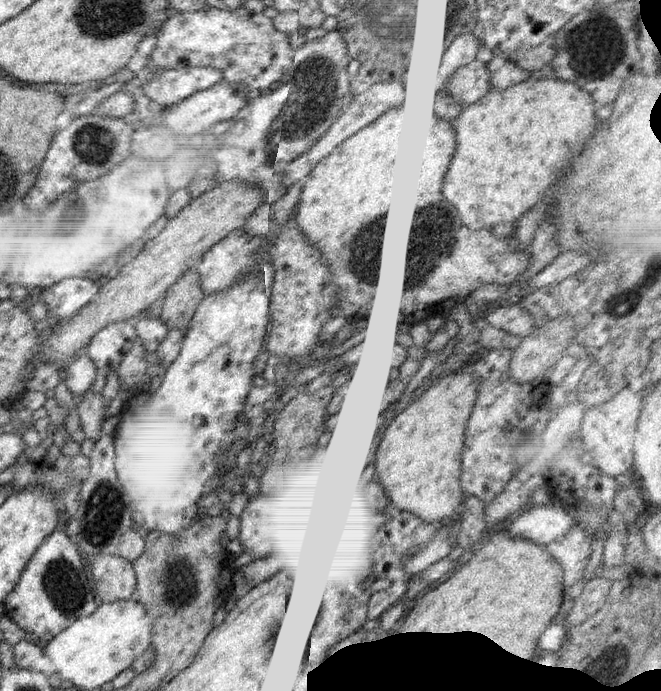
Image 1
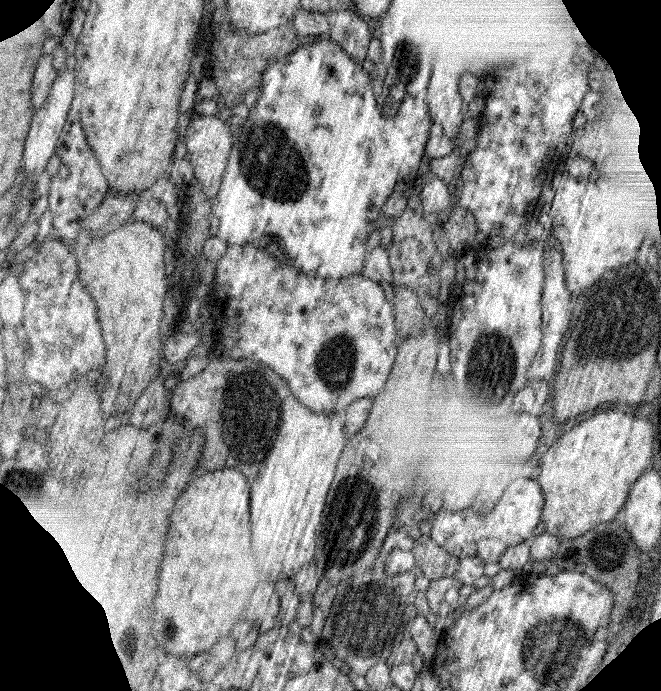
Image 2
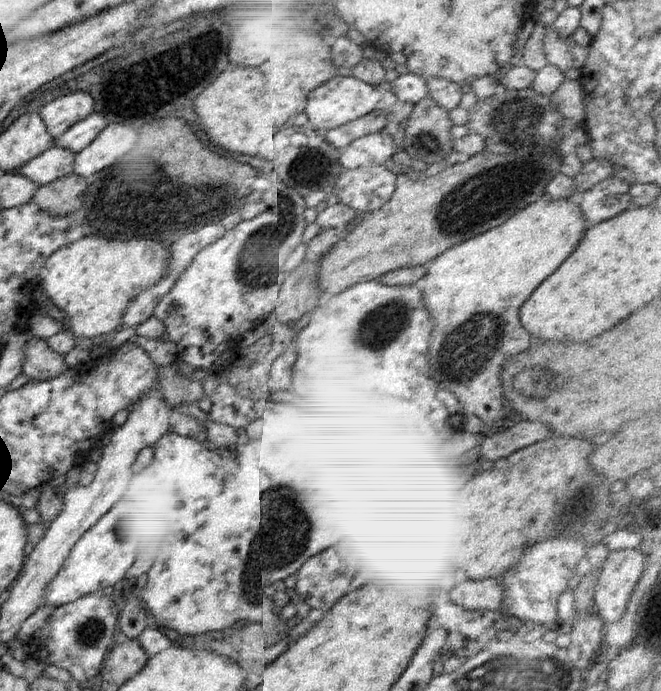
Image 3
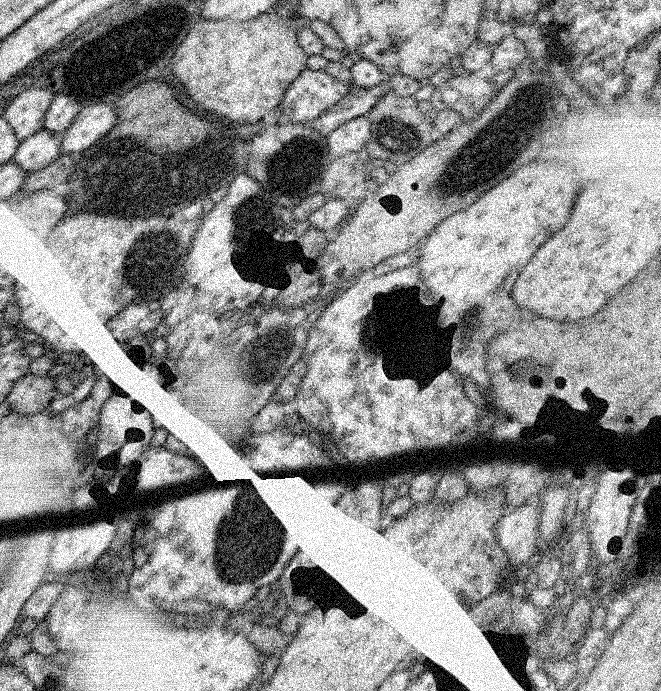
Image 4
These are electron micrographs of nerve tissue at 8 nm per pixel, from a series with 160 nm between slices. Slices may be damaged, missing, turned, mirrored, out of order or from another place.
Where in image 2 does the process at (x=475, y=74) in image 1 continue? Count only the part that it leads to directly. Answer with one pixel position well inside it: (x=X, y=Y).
(x=261, y=608)

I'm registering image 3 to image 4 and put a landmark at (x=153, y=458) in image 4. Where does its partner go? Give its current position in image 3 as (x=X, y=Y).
(x=176, y=439)

